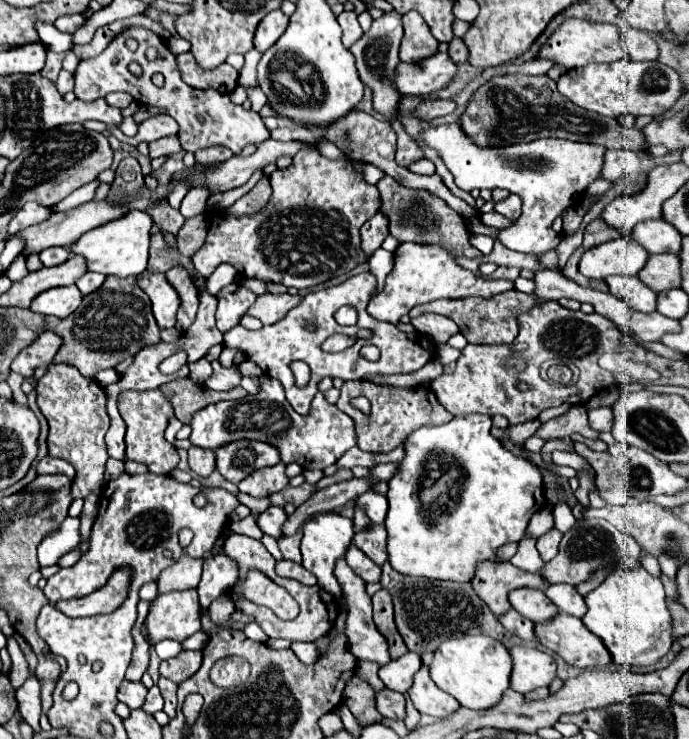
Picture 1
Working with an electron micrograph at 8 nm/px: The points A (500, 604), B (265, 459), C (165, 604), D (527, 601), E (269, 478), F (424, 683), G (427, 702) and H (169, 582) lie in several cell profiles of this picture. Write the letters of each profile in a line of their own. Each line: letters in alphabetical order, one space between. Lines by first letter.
A
B
C
D
E
F G
H

